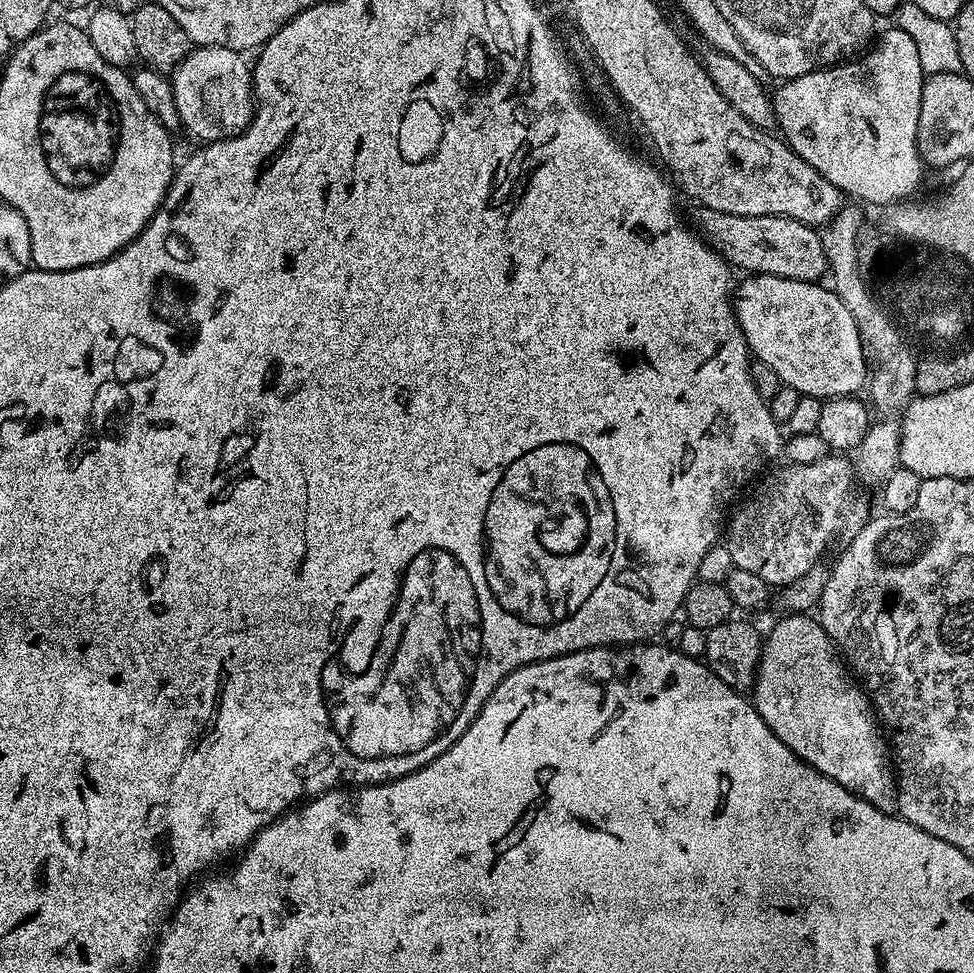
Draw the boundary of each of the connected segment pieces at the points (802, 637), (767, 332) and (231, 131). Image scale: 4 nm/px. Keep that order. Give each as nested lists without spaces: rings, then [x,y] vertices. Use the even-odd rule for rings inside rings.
[[[788,614],[783,618],[785,620],[778,621],[762,640],[760,665],[756,668],[756,682],[750,693],[756,713],[764,719],[766,726],[770,726],[772,733],[811,768],[870,802],[870,806],[889,814],[895,813],[896,777],[890,763],[889,742],[863,687],[846,671],[819,619],[808,614]]]
[[[755,274],[749,275],[748,280],[739,281],[738,287],[734,292],[734,307],[736,309],[736,320],[740,324],[742,334],[748,343],[749,353],[759,363],[770,366],[770,370],[774,370],[774,374],[778,374],[781,385],[798,390],[801,396],[816,396],[819,398],[831,398],[833,396],[851,396],[859,393],[865,387],[866,381],[869,379],[869,361],[866,359],[865,344],[860,338],[858,326],[855,324],[854,318],[850,311],[846,310],[846,306],[836,296],[831,287],[825,286],[823,283],[817,282],[798,282],[790,278],[778,278],[777,276],[758,276]]]
[[[193,47],[183,61],[174,67],[170,73],[172,89],[174,90],[174,106],[178,106],[178,114],[180,115],[180,123],[183,131],[188,131],[190,135],[197,136],[200,142],[211,142],[213,140],[228,140],[232,136],[244,132],[248,128],[248,124],[252,120],[254,111],[254,97],[252,94],[252,70],[249,61],[244,61],[245,57],[239,52],[230,50],[229,48],[201,48]]]

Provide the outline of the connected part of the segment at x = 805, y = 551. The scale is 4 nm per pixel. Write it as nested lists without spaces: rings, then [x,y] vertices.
[[[827,454],[821,460],[809,464],[788,462],[780,476],[773,476],[760,488],[755,499],[741,503],[731,513],[726,524],[726,545],[733,565],[739,571],[762,578],[762,582],[770,586],[792,584],[807,576],[817,567],[816,559],[831,546],[832,540],[839,536],[844,536],[845,541],[853,540],[870,519],[866,509],[848,508],[852,504],[852,477],[852,465],[840,454]]]

